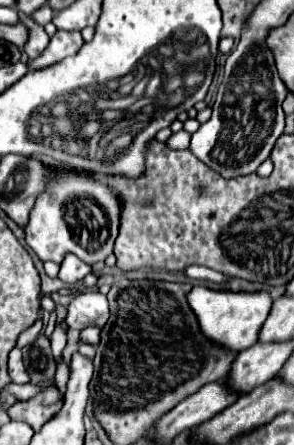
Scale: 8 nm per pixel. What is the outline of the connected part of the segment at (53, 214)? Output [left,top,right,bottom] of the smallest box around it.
[24,156,120,266]

